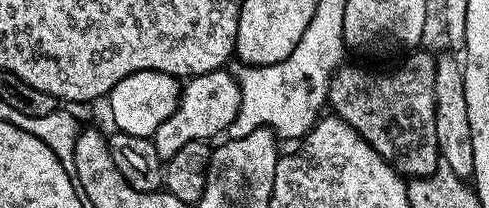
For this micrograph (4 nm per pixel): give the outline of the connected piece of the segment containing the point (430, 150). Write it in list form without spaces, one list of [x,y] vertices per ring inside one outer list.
[[[415,51],[404,65],[391,69],[388,73],[374,73],[371,69],[358,69],[355,65],[344,64],[335,70],[331,77],[331,86],[327,91],[329,109],[349,127],[353,127],[384,157],[404,178],[428,177],[441,164],[437,147],[437,115],[433,99],[433,77],[435,75],[434,52]]]

